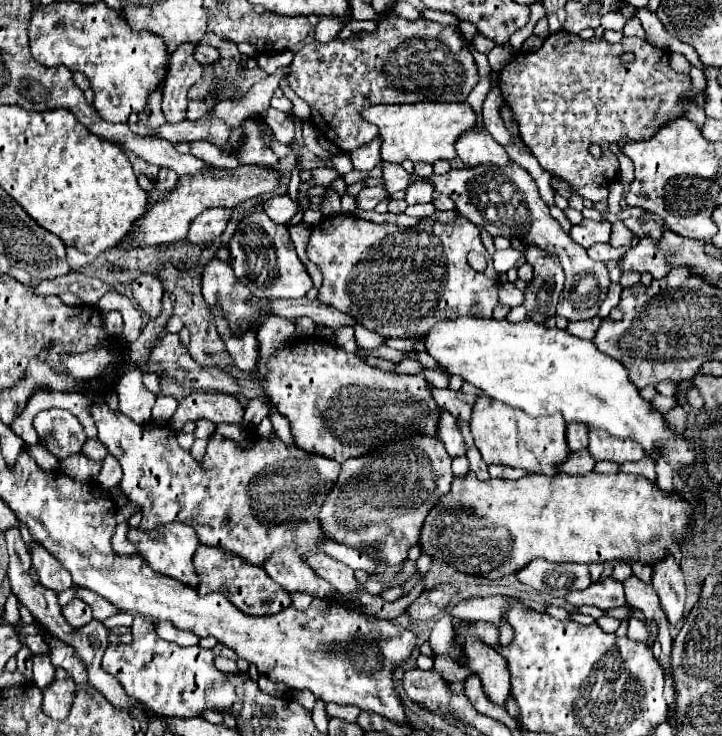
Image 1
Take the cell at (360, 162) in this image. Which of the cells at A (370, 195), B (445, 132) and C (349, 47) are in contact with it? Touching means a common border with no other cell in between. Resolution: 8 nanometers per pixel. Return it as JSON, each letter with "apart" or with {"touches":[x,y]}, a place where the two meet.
{"A":"apart","B":{"touches":[380,148]},"C":{"touches":[364,144]}}

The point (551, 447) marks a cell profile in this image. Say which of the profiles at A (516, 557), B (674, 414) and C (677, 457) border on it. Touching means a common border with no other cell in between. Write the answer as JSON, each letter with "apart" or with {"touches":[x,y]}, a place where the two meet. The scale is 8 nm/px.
{"A":{"touches":[543,473]},"B":"apart","C":{"touches":[524,410]}}

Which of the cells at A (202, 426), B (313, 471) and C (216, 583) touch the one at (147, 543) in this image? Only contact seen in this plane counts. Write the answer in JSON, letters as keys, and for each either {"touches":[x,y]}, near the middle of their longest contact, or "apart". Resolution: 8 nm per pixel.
{"A":"apart","B":{"touches":[172,522]},"C":{"touches":[194,566]}}

